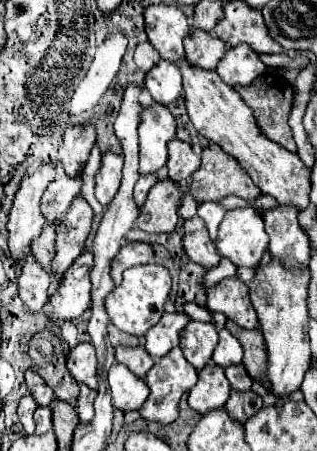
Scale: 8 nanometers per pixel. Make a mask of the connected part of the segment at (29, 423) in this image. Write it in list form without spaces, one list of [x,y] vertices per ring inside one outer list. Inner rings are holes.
[[[25,395],[21,401],[19,401],[19,409],[17,409],[17,415],[21,419],[21,425],[25,429],[27,435],[31,435],[35,431],[35,421],[33,421],[33,413],[35,413],[37,405],[33,401],[31,395]]]

